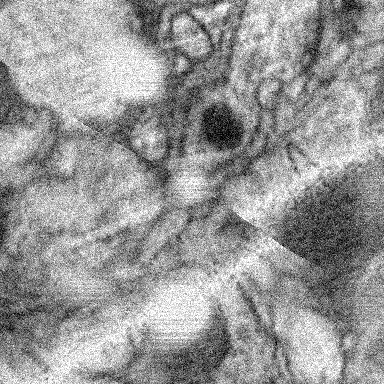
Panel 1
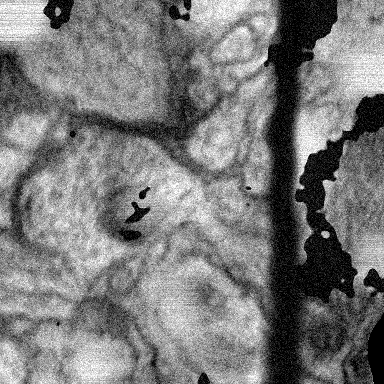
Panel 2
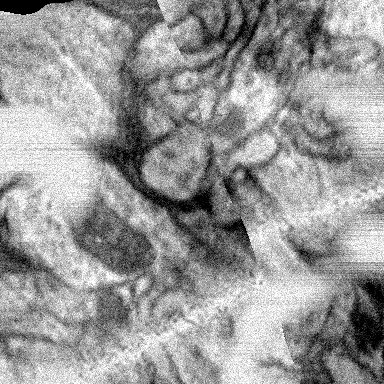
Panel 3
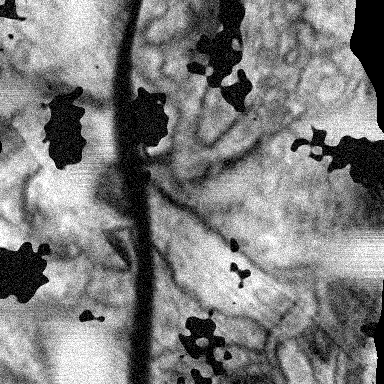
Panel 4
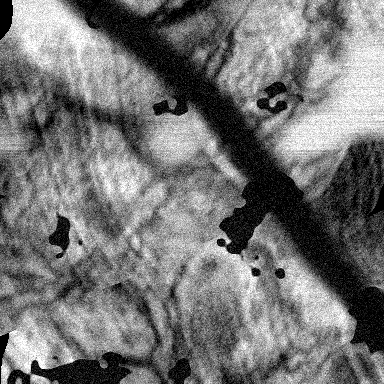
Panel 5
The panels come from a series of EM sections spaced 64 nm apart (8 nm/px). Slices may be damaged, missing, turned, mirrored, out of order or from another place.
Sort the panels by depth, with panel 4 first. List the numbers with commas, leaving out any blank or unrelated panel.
4, 3, 2, 5, 1

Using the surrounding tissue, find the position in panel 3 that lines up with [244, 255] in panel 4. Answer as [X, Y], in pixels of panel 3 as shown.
[294, 244]

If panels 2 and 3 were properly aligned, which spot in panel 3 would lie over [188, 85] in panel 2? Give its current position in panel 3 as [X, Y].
[148, 109]

